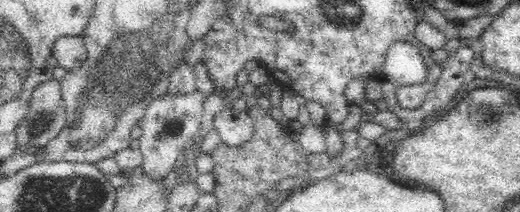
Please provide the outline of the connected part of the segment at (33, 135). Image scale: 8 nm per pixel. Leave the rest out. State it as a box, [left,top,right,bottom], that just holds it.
[16,79,67,150]

